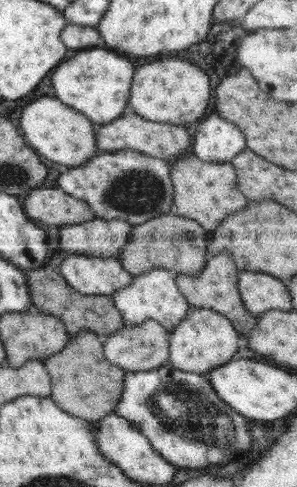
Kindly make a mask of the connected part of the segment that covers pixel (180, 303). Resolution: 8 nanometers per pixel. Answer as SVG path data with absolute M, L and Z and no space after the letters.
M161 267L137 277L133 276L127 288L116 291L112 295L114 306L121 313L124 322L129 325L141 325L147 320L155 320L169 333L180 325L181 321L185 320L190 305L177 288L175 283L177 276L178 273L174 270Z

